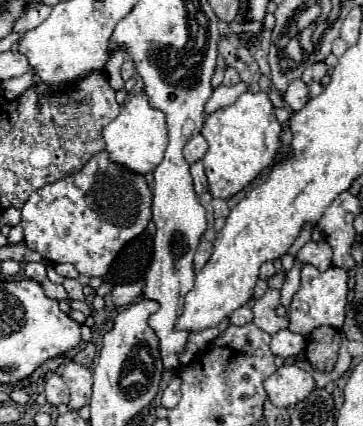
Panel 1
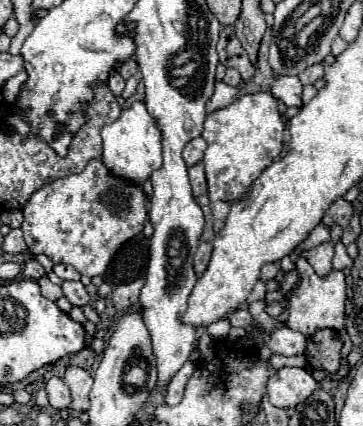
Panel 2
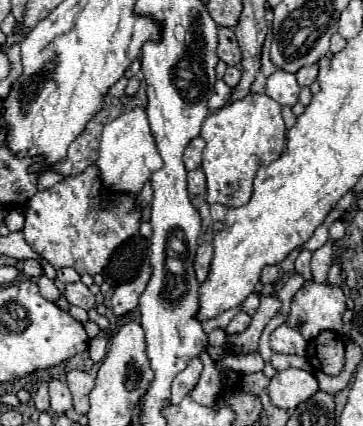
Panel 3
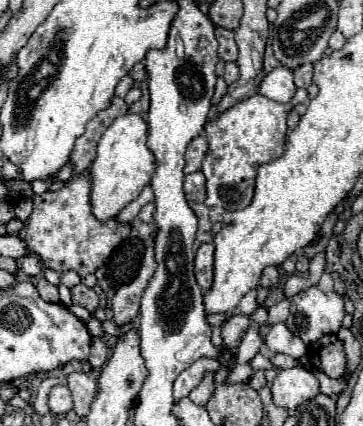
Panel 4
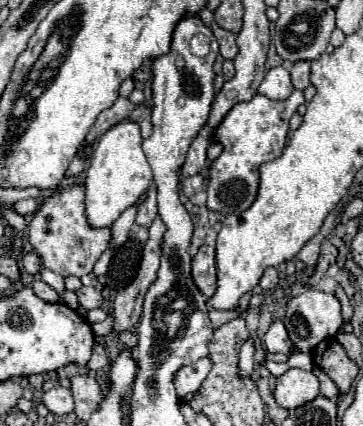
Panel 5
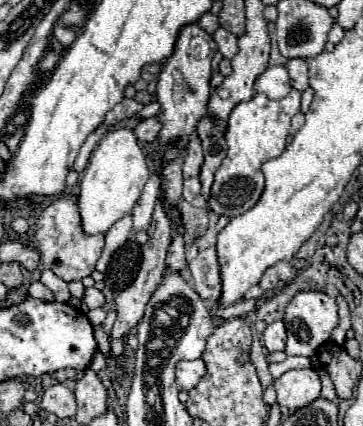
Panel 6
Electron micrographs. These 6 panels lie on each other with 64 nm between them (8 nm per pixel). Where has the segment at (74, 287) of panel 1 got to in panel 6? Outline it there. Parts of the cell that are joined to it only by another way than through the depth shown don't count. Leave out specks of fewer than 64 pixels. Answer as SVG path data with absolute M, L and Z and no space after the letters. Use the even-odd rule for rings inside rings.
M86 288L82 302L84 302L90 310L92 310L92 308L100 308L100 306L104 306L104 294L102 294L98 288Z

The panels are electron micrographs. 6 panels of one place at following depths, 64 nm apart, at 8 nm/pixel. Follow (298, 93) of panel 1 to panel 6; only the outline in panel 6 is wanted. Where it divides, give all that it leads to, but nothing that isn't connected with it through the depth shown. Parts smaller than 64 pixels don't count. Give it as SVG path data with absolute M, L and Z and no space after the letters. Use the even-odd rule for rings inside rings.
M272 66L268 68L258 80L256 80L256 92L266 94L272 100L280 100L284 96L288 96L288 92L292 90L290 86L290 78L288 78L288 70L284 66Z

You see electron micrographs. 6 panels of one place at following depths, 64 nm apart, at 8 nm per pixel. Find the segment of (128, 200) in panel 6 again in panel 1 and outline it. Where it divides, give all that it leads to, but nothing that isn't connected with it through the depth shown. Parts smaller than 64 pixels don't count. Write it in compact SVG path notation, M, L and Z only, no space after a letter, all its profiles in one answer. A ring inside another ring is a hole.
M144 92L134 94L120 110L120 114L104 128L102 132L106 142L106 152L110 154L112 162L124 164L132 172L152 172L164 158L164 150L168 146L168 128L166 128L166 116L162 110L156 110L150 106L148 96Z

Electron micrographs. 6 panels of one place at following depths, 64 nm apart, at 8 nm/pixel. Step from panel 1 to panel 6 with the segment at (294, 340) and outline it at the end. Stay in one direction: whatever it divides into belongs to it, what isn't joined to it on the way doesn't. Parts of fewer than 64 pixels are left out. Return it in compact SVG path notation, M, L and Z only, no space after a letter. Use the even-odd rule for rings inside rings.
M282 320L272 322L272 324L264 330L264 344L266 344L268 352L284 350L284 346L286 346L286 330L284 330L284 322L282 322Z

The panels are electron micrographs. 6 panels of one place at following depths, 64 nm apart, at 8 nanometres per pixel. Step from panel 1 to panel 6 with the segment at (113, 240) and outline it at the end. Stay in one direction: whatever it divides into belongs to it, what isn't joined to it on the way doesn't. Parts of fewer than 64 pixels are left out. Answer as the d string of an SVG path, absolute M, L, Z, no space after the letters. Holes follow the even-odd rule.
M60 196L52 200L38 220L34 222L34 244L40 252L42 266L52 270L62 280L82 280L94 272L96 260L104 248L104 234L84 234L80 210L78 210L78 196Z

